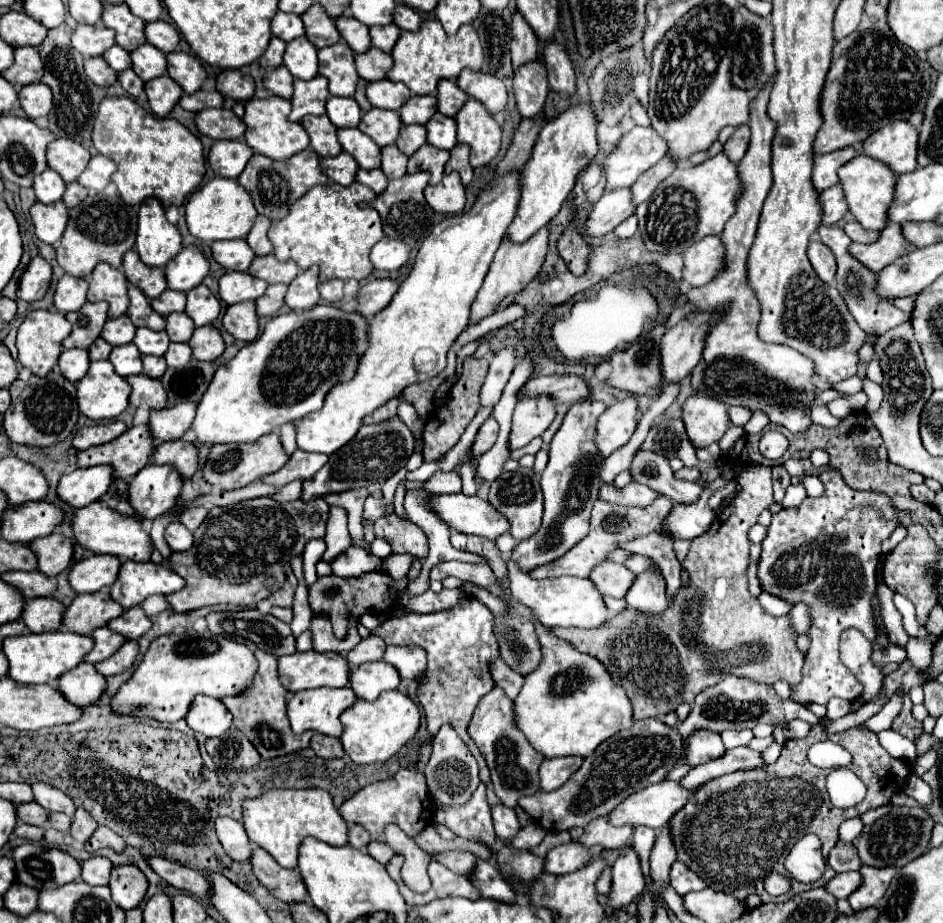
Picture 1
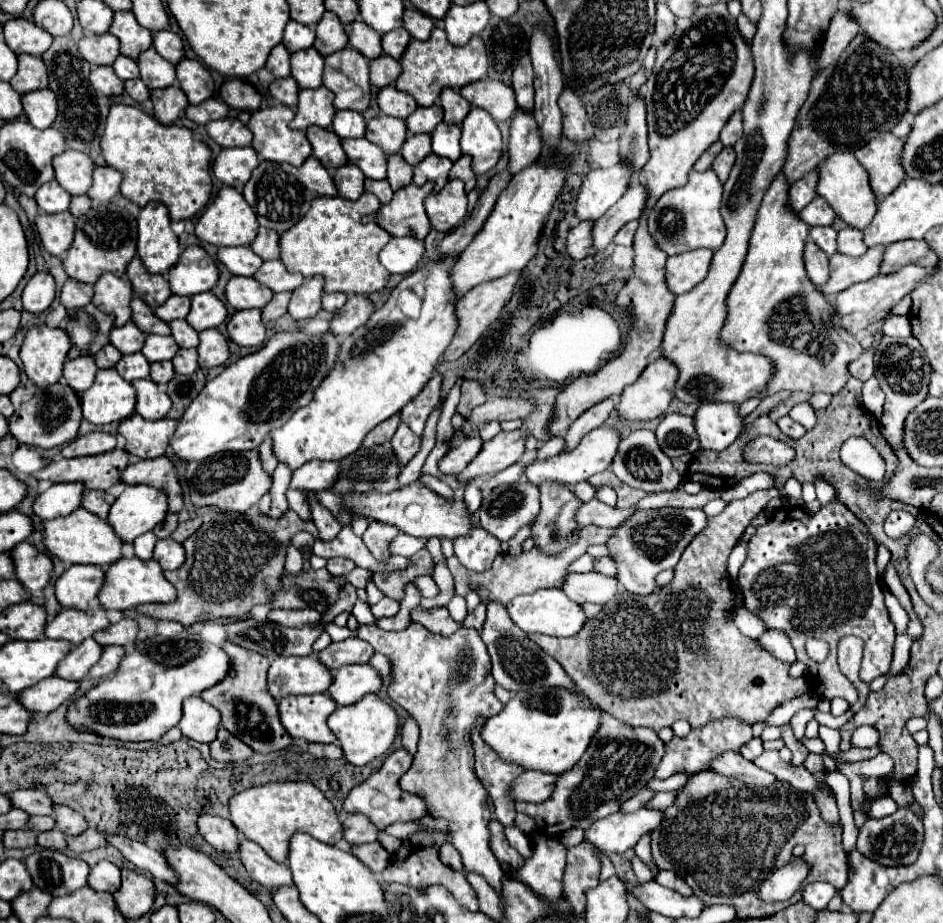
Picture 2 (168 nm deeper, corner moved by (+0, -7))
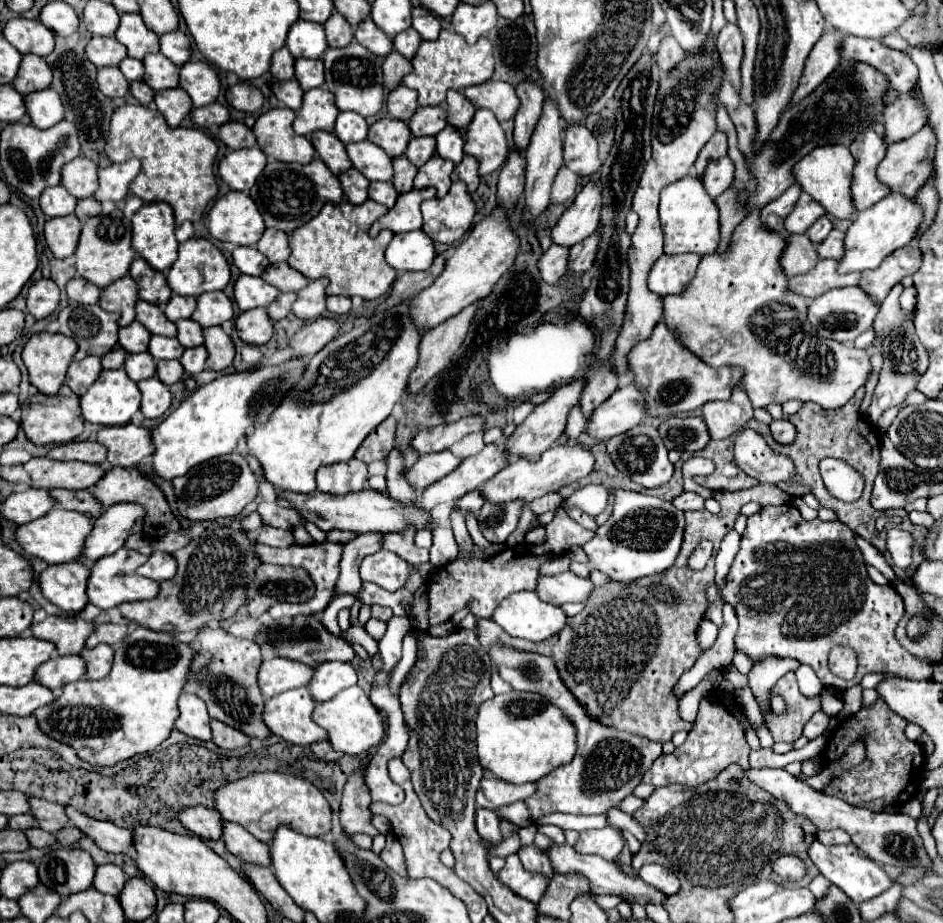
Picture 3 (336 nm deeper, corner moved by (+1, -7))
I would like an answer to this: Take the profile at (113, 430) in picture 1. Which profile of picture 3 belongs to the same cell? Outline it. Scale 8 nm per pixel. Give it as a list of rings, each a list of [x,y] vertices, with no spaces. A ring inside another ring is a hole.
[[[85,440],[85,442],[71,442],[63,446],[55,446],[49,452],[51,458],[55,456],[71,456],[71,458],[55,458],[55,460],[79,460],[79,462],[89,462],[89,464],[103,464],[107,458],[107,448],[95,440]]]

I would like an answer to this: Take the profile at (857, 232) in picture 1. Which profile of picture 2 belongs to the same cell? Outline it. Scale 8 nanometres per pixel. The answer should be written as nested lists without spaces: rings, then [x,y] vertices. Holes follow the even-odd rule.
[[[844,228],[838,232],[838,252],[842,254],[850,254],[850,256],[860,256],[864,254],[868,248],[862,242],[862,232],[854,230],[854,228]]]

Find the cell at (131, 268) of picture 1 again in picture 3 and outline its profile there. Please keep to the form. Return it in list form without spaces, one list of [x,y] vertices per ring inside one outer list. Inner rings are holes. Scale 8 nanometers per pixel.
[[[135,258],[129,270],[131,278],[139,286],[139,298],[157,306],[165,306],[171,298],[171,288],[167,286],[165,274],[153,270],[143,258]]]

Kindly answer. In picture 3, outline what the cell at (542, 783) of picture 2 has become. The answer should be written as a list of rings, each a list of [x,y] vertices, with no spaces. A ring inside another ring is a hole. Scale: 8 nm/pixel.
[[[495,776],[483,778],[479,792],[477,792],[477,806],[487,810],[497,810],[501,806],[509,806],[519,800],[527,800],[531,794],[535,794],[535,784],[509,784],[505,780],[499,780]]]

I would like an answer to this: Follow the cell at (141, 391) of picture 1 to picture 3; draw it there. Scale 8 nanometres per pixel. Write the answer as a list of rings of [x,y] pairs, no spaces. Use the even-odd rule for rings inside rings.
[[[147,378],[143,382],[137,382],[143,400],[141,400],[141,412],[145,418],[159,418],[163,416],[171,406],[171,392],[169,386],[165,386],[159,378]]]

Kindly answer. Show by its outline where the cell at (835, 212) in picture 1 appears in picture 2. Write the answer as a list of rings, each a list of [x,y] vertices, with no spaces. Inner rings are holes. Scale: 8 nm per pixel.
[[[816,196],[808,206],[798,212],[798,218],[808,226],[830,226],[836,218],[836,212],[828,206],[828,202],[824,202],[824,198]]]

